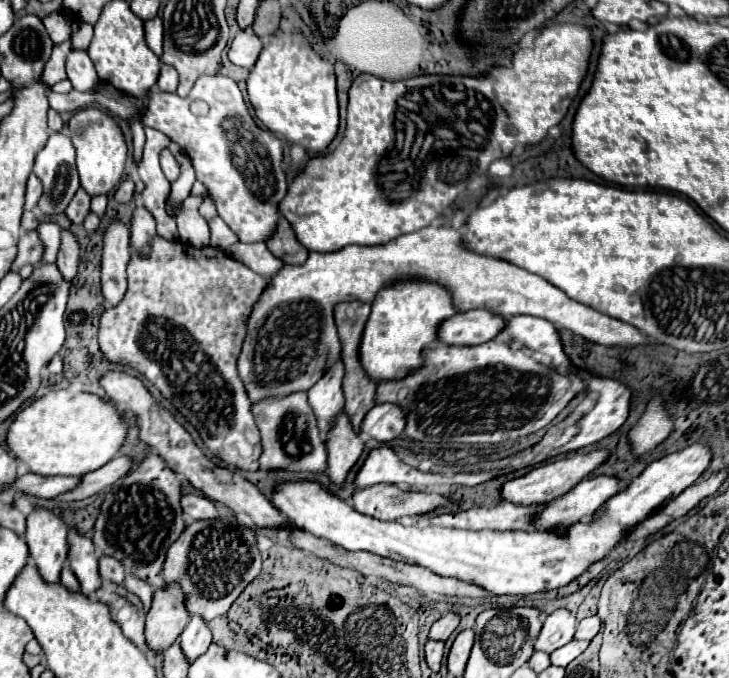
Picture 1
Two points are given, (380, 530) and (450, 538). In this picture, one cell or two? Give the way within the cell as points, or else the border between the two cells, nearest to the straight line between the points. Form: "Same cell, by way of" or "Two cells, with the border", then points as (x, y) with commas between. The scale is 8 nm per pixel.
Same cell, by way of (411, 542)

